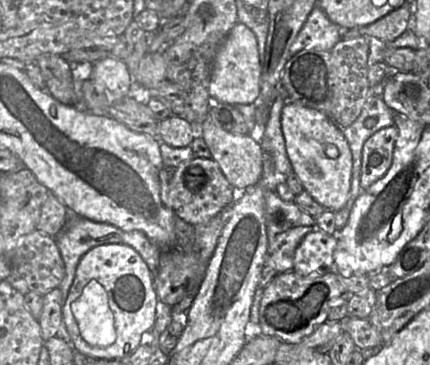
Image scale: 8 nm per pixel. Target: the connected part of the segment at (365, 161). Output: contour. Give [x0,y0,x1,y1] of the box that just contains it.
[360,125,398,191]

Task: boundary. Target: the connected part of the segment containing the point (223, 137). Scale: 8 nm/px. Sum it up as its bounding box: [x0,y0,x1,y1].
[195,114,265,190]

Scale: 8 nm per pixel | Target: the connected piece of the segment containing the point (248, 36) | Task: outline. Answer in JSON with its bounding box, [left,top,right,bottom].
[209,22,262,106]

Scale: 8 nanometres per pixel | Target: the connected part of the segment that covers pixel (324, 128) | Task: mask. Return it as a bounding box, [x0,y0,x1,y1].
[281,103,353,212]

